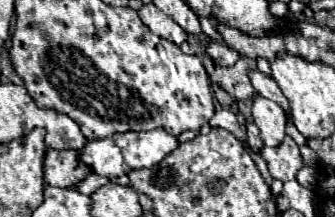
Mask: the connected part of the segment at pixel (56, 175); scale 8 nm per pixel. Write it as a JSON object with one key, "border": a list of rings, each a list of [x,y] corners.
{"border":[[[48,149],[44,157],[44,183],[54,187],[72,187],[82,181],[90,169],[78,161],[80,151]]]}

